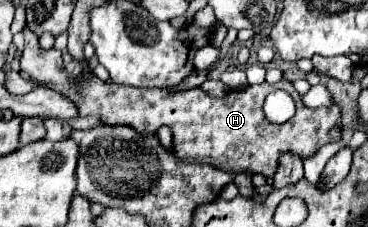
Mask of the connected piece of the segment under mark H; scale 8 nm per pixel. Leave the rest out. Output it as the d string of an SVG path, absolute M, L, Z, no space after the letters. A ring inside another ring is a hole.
M25 28L23 32L25 32L25 50L21 56L21 70L25 70L33 82L47 86L51 90L57 90L61 96L69 98L77 106L77 112L81 118L97 116L101 120L101 124L129 126L133 130L139 130L139 134L157 134L157 130L161 126L169 126L171 134L173 134L173 150L181 162L199 162L199 164L209 164L209 166L225 170L225 172L263 174L265 178L273 178L273 174L277 172L277 166L279 166L279 158L283 154L293 154L293 156L299 156L301 160L305 160L305 158L317 154L321 146L331 142L331 136L329 136L331 128L335 128L335 126L341 128L341 108L337 104L333 104L329 108L307 108L307 106L303 106L299 92L285 78L277 84L263 82L263 84L255 84L255 86L245 86L241 90L229 90L223 98L211 98L201 88L169 92L169 90L157 90L157 88L143 88L141 90L141 88L133 88L133 86L105 84L95 74L89 74L85 80L79 80L79 78L69 78L69 74L65 72L61 50L43 52L37 46L37 36L29 28ZM273 90L285 90L287 94L291 94L291 98L297 104L295 116L285 124L271 124L265 118L263 102L265 102L267 94Z

